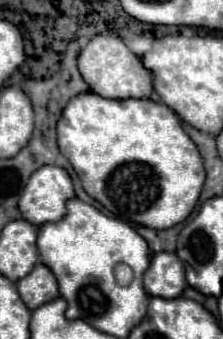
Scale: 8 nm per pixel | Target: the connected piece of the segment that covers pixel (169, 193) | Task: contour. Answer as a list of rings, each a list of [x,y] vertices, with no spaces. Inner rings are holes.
[[[92,91],[80,93],[68,101],[58,119],[58,147],[76,169],[84,191],[122,221],[152,229],[170,229],[182,223],[200,197],[206,179],[200,151],[182,129],[180,117],[152,99],[106,99]]]

